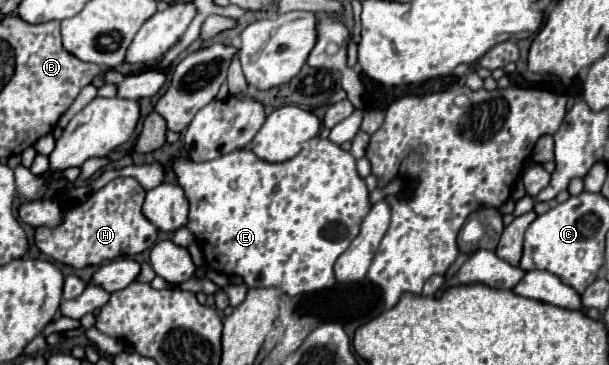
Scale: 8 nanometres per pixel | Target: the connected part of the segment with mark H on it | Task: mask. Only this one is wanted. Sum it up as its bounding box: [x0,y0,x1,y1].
[35,177,157,269]

